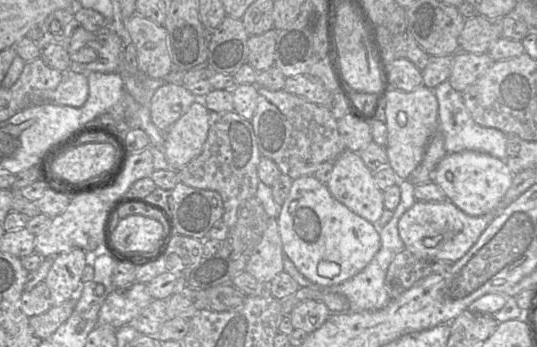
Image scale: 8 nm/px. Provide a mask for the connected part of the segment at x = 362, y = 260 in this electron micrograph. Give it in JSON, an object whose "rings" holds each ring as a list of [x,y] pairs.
{"rings":[[[313,175],[294,179],[276,219],[284,255],[320,288],[339,285],[361,272],[380,249],[374,224],[337,201]]]}

